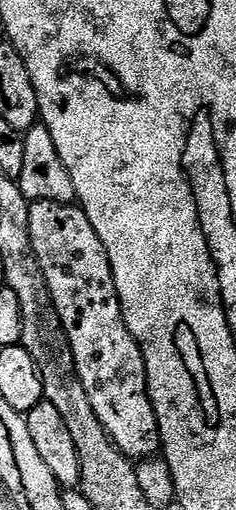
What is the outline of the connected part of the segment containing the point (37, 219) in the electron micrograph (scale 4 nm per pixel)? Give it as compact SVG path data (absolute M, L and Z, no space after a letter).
M33 201L29 204L29 232L35 257L39 261L39 269L45 278L45 288L49 291L51 301L59 313L59 321L65 330L69 348L75 361L75 369L87 399L91 401L96 417L103 429L112 439L113 444L133 461L153 457L161 451L161 437L157 434L157 418L153 403L149 399L147 389L147 373L141 346L131 337L127 325L116 324L117 331L124 337L129 347L81 347L81 343L101 343L109 335L109 319L120 320L121 302L115 289L115 281L111 273L111 265L107 253L103 249L103 241L99 241L99 233L87 221L84 211L73 203L52 203L51 201Z

